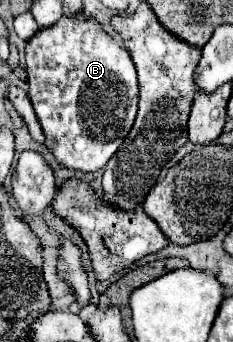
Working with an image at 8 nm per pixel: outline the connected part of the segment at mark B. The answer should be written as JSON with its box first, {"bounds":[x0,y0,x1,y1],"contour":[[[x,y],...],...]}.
{"bounds":[26,18,138,172],"contour":[[[60,18],[58,24],[36,32],[26,42],[26,72],[30,100],[46,138],[44,146],[54,154],[56,162],[80,172],[104,168],[128,136],[138,110],[136,68],[126,48],[120,48],[94,20]]]}

